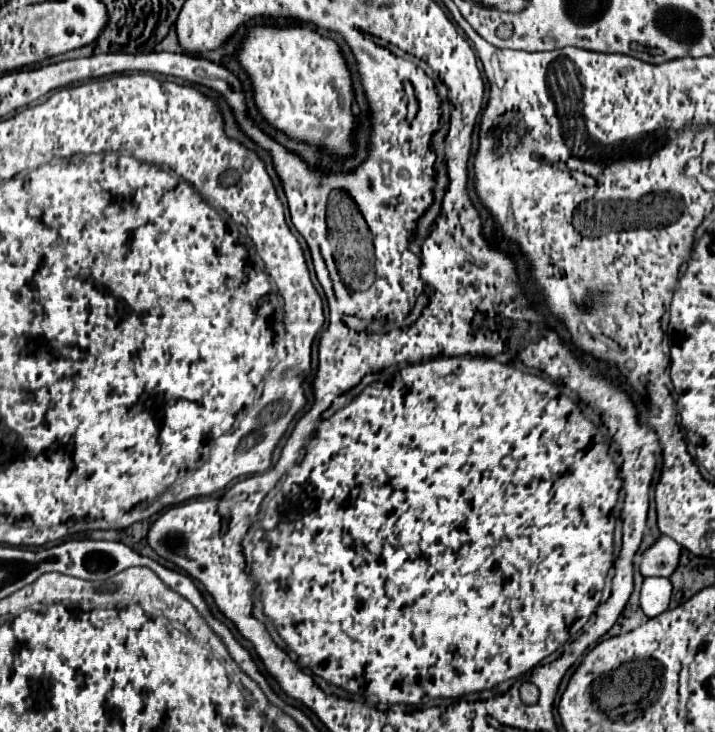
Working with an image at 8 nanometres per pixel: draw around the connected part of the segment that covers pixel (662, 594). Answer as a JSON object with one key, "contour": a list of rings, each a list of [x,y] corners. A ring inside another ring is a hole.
{"contour":[[[644,578],[640,592],[640,606],[648,618],[668,610],[672,596],[672,584],[668,578]]]}

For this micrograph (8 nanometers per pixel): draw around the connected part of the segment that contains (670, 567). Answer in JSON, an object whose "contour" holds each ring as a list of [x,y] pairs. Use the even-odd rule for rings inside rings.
{"contour":[[[660,536],[642,554],[640,572],[642,576],[670,576],[678,564],[678,558],[680,558],[680,546],[672,538]]]}

